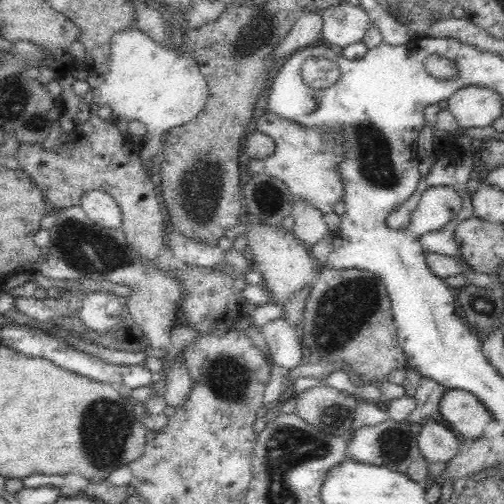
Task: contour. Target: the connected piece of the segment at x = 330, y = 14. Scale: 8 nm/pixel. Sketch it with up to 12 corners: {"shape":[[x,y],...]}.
{"shape":[[340,1],[320,12],[321,43],[362,42],[368,13]]}

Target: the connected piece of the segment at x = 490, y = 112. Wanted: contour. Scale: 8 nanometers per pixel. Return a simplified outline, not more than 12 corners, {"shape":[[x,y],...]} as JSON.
{"shape":[[486,87],[459,88],[447,102],[460,128],[491,126],[503,98]]}

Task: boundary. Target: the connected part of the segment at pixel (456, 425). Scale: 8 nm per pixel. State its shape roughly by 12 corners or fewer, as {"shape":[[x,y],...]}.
{"shape":[[448,389],[439,413],[462,439],[493,421],[476,396]]}

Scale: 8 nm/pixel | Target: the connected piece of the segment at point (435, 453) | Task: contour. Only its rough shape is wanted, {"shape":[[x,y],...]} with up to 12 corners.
{"shape":[[425,421],[417,433],[420,455],[446,465],[460,439],[442,424]]}

